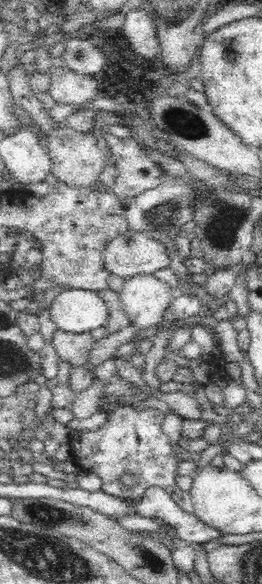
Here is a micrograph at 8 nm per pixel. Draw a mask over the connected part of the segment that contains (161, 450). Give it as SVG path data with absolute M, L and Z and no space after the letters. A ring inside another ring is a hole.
M128 406L117 408L99 429L71 430L68 441L71 459L82 472L98 475L102 480L101 490L112 497L136 501L149 487L154 486L166 490L184 511L194 514L191 495L176 485L176 470L180 460L174 455L168 436L162 432L164 418L162 412L150 408L144 411L136 411ZM124 474L136 476L134 487L121 487Z

